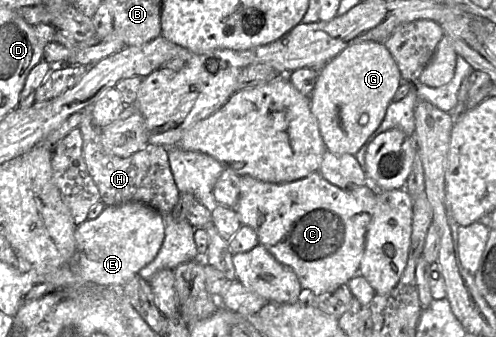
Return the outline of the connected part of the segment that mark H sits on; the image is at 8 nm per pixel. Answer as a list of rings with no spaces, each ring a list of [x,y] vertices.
[[[87,106],[80,111],[82,119],[78,129],[82,135],[83,159],[98,187],[100,201],[105,206],[141,202],[162,215],[170,213],[179,199],[179,190],[169,165],[168,148],[148,143],[143,149],[127,158],[112,155],[106,152],[102,145],[102,128],[96,124],[92,110],[93,106]]]

